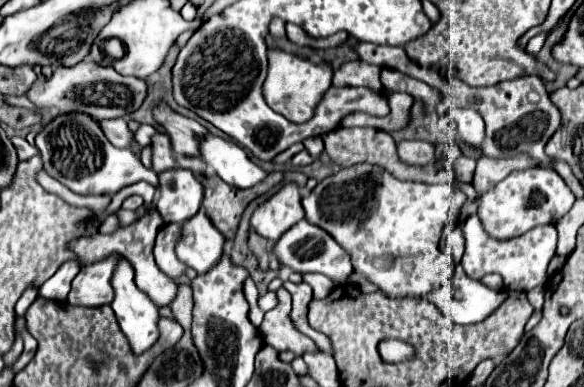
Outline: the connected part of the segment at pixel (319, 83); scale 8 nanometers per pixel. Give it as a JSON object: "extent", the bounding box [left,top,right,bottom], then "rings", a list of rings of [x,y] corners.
{"extent":[264,49,332,123],"rings":[[[270,49],[268,51],[268,77],[264,81],[264,99],[268,103],[268,107],[272,107],[276,113],[280,113],[282,117],[286,117],[292,123],[306,123],[308,119],[312,119],[316,103],[320,103],[320,99],[324,97],[324,91],[328,91],[328,87],[332,87],[332,69],[330,65],[314,65],[306,59],[300,59],[296,55],[278,51],[278,49]]]}

